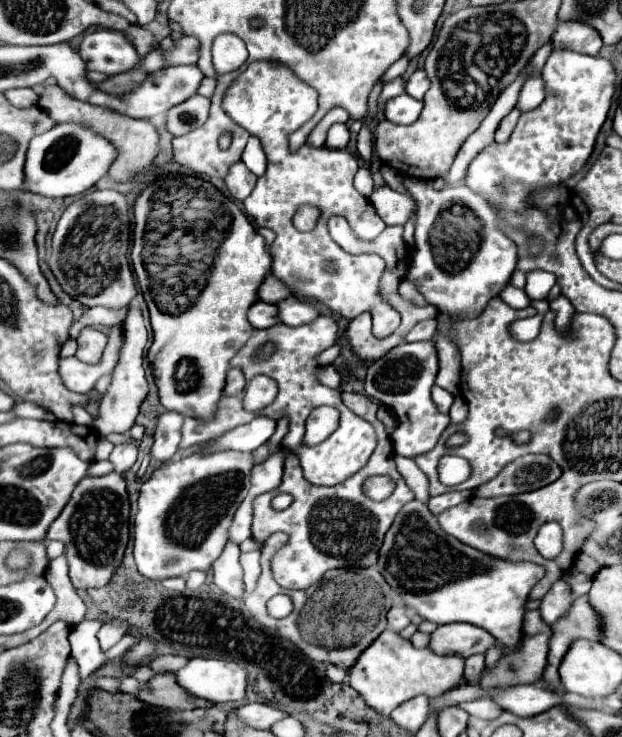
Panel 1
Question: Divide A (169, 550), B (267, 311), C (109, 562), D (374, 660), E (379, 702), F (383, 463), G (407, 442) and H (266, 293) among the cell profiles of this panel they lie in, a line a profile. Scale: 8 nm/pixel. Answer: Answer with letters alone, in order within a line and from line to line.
A
B
C
D E
F
G
H

